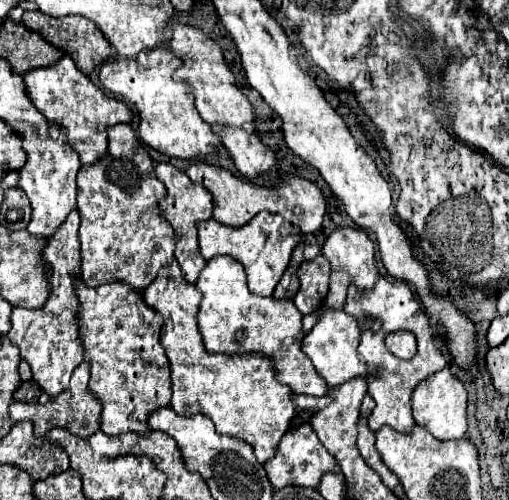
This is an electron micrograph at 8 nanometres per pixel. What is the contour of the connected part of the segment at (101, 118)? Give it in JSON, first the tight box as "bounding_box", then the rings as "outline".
{"bounding_box":[22,56,132,166],"outline":[[[62,56],[58,62],[46,68],[28,70],[22,74],[22,80],[32,104],[48,118],[50,124],[56,124],[68,132],[68,144],[80,156],[82,166],[88,166],[106,154],[106,130],[110,126],[118,122],[130,122],[132,118],[132,110],[124,102],[98,88],[82,70],[76,68],[70,56]]]}

